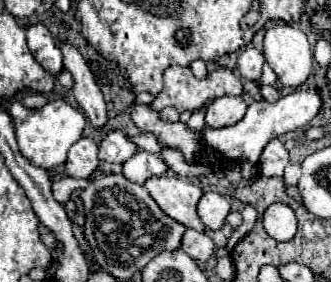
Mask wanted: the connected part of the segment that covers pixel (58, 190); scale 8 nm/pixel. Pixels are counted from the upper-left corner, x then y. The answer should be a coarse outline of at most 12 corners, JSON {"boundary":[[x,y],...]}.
{"boundary":[[63,177],[53,181],[53,195],[65,203],[73,191],[91,179]]}

